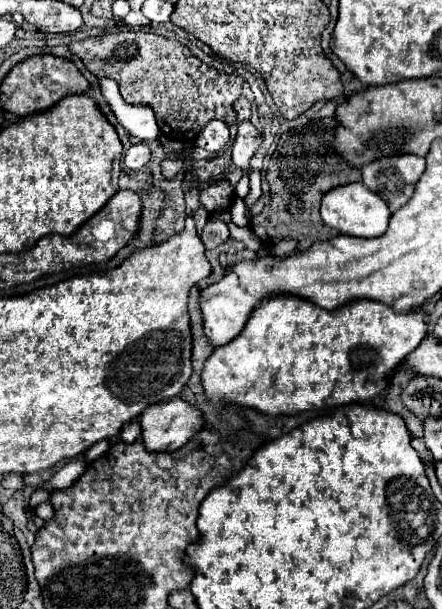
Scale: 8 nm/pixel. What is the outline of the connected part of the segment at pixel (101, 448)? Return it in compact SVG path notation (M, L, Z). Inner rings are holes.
M99 441L97 445L93 445L93 449L89 449L89 453L85 453L85 461L91 463L91 461L95 461L97 457L105 455L107 451L109 451L109 443L107 443L107 441Z

